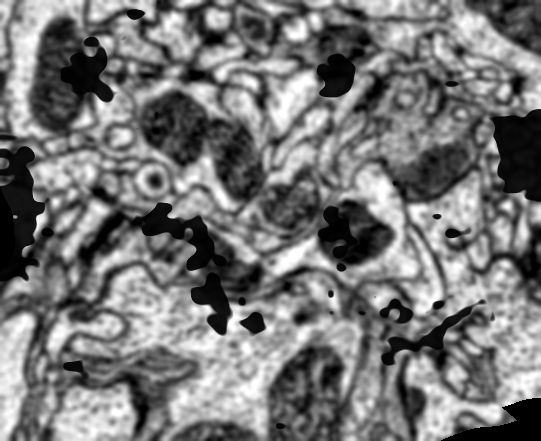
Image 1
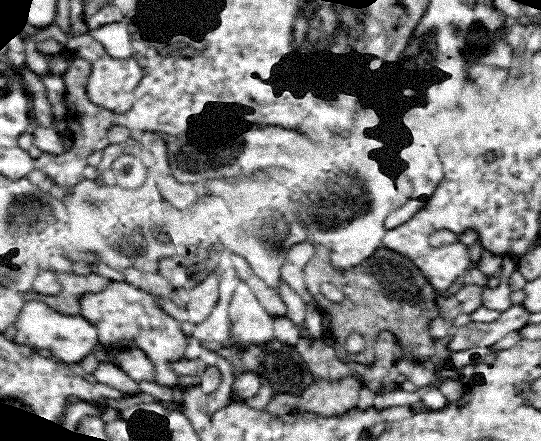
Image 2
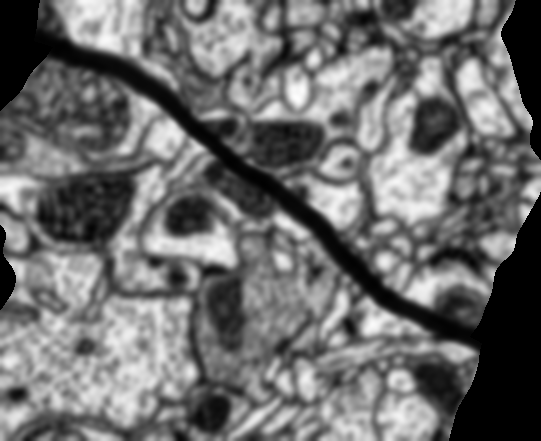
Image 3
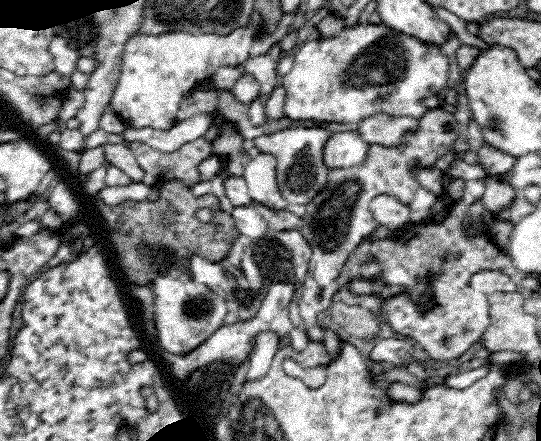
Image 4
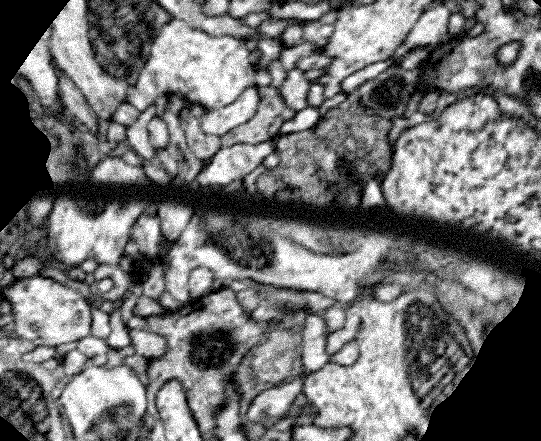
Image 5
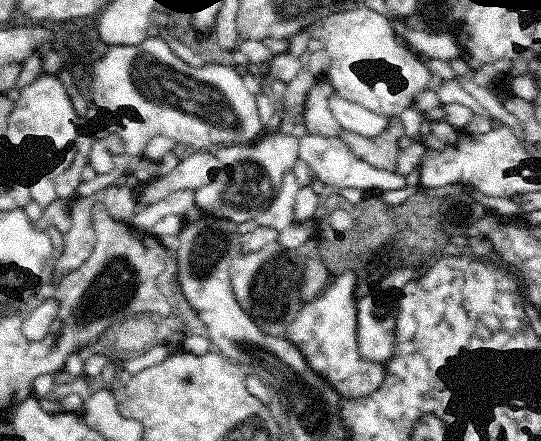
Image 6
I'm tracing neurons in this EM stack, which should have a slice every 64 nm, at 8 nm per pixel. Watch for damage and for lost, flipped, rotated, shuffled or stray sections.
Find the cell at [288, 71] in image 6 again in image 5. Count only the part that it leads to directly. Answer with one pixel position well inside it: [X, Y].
[158, 133]

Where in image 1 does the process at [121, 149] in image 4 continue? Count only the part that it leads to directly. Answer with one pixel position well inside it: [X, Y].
[478, 87]

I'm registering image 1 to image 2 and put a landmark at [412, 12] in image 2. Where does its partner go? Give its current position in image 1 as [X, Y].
[389, 439]

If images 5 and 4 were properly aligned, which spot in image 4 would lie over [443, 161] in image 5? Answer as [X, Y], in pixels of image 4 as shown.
[86, 296]

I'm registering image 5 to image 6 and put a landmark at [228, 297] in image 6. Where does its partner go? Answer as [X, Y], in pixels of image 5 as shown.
[314, 263]

